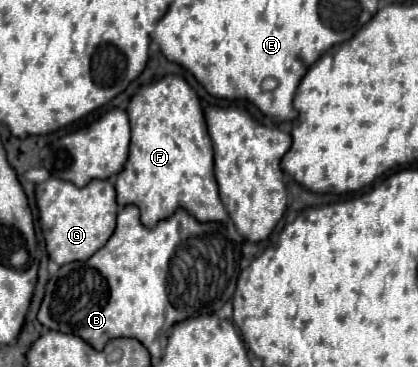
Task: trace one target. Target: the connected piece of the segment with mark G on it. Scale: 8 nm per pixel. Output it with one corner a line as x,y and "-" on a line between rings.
48,178
36,186
36,204
40,210
40,228
48,256
60,266
76,260
88,260
114,232
118,204
114,184
110,180
92,180
78,188
66,180

